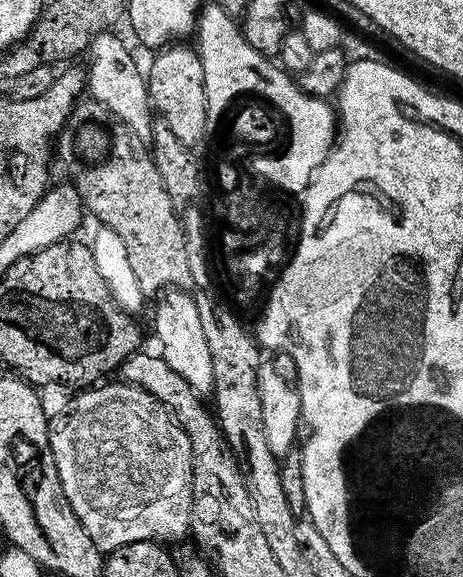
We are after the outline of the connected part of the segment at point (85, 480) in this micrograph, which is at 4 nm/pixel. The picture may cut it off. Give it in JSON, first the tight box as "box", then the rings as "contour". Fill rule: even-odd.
{"box":[48,380,196,552],"contour":[[[123,380],[115,381],[81,389],[68,411],[57,422],[55,419],[51,427],[48,443],[66,498],[102,552],[111,552],[122,548],[122,544],[134,544],[138,540],[169,544],[179,538],[187,539],[193,512],[192,469],[196,467],[196,452],[190,436],[177,422],[175,414],[149,390]]]}

